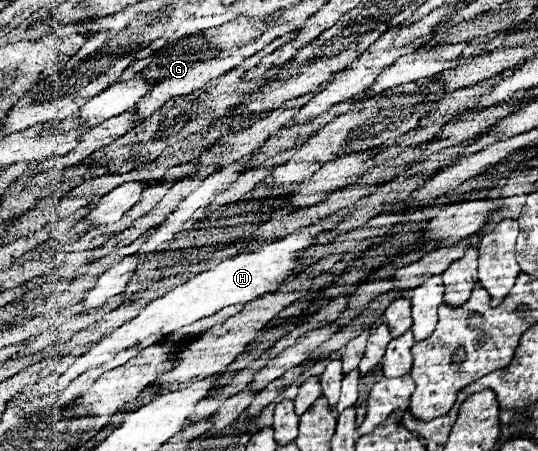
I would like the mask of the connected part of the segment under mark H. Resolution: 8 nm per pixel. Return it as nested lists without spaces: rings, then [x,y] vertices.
[[[339,210],[327,218],[323,218],[321,222],[301,228],[289,236],[285,236],[283,240],[277,240],[257,252],[241,252],[235,258],[223,260],[219,264],[215,264],[213,268],[199,272],[197,276],[193,276],[191,280],[187,280],[185,284],[169,290],[165,296],[155,298],[153,302],[149,302],[139,316],[135,316],[133,320],[125,322],[123,326],[115,328],[111,334],[103,336],[97,344],[91,346],[89,352],[85,352],[83,356],[75,358],[75,364],[71,364],[65,374],[59,376],[59,380],[55,382],[55,386],[51,386],[51,380],[39,380],[33,386],[27,386],[25,390],[21,390],[21,412],[23,414],[33,414],[39,412],[45,406],[57,404],[57,406],[67,406],[69,402],[73,402],[75,398],[79,398],[85,390],[89,390],[93,384],[93,378],[99,378],[103,372],[113,370],[121,364],[125,364],[129,360],[129,356],[139,354],[143,348],[159,342],[161,338],[165,338],[167,334],[171,334],[165,328],[183,328],[195,320],[201,320],[205,316],[211,316],[215,312],[219,312],[225,306],[231,304],[245,304],[261,294],[267,292],[275,292],[277,286],[289,278],[293,278],[293,270],[299,266],[295,260],[301,256],[303,248],[313,244],[313,238],[321,232],[321,230],[329,230],[333,228],[333,224],[337,224],[349,210]]]

